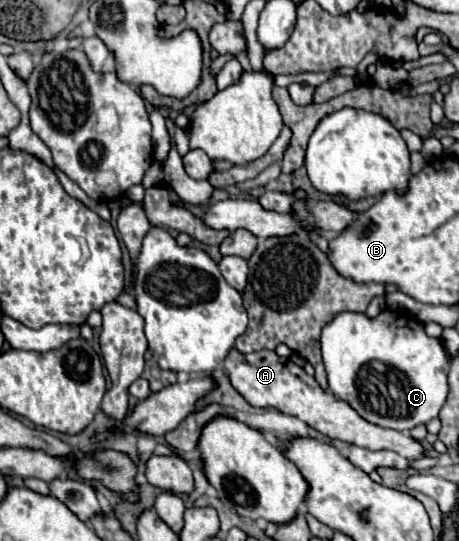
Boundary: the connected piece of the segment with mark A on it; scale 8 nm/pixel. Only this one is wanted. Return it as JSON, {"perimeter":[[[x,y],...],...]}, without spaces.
{"perimeter":[[[236,348],[230,350],[230,354],[224,360],[224,370],[232,382],[232,386],[248,400],[248,404],[258,408],[276,408],[284,414],[296,416],[320,434],[328,438],[338,438],[348,444],[364,446],[370,450],[394,450],[402,454],[408,460],[416,460],[418,456],[424,456],[424,448],[412,438],[398,430],[388,430],[382,426],[374,426],[366,422],[362,416],[358,416],[346,402],[334,398],[334,394],[328,394],[320,388],[320,384],[308,376],[300,366],[296,366],[290,358],[280,358],[272,350],[260,350],[252,354],[242,354]]]}

